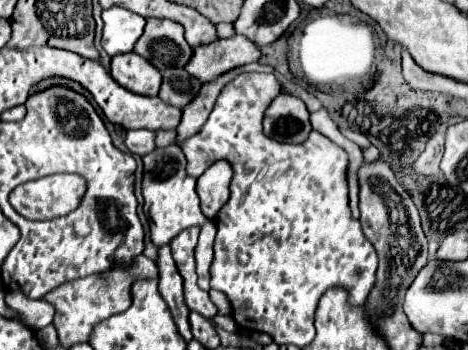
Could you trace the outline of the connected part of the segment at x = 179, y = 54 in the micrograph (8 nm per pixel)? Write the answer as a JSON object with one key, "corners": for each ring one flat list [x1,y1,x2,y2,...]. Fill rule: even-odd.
{"corners":[[147,18,143,36,133,52,149,60,157,70,169,66,183,68,191,58,191,46,183,36,183,26,165,18]]}

